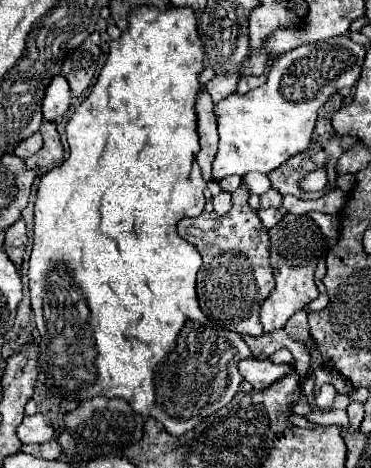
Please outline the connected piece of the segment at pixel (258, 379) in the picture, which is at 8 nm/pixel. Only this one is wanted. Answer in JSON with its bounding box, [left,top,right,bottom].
[237,359,293,389]

